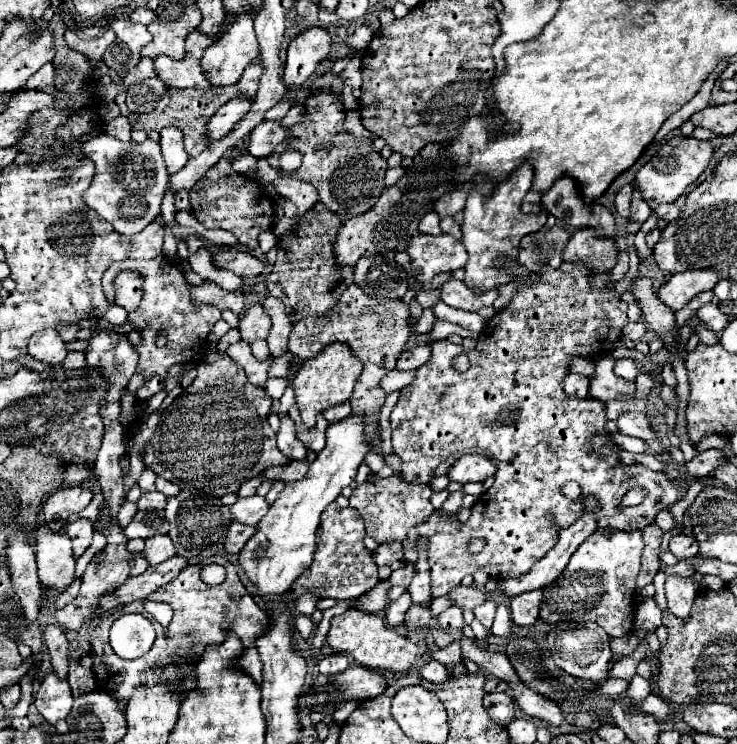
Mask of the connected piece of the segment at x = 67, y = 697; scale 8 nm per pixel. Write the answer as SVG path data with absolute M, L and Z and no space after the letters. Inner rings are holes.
M53 672L45 676L39 692L35 694L35 708L39 710L39 714L55 726L59 720L69 716L71 706L73 696L67 680L59 680Z

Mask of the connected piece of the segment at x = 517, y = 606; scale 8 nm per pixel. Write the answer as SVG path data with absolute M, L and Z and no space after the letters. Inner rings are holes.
M531 590L531 592L523 592L519 596L513 596L509 602L513 624L517 624L517 626L535 624L539 604L541 604L541 590Z

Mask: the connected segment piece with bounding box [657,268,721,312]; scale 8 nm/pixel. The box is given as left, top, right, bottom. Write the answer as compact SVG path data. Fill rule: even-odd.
M713 268L705 270L685 270L677 272L669 278L667 284L663 284L657 292L659 300L673 308L675 312L681 310L693 296L705 290L713 290L713 286L721 280L721 274Z

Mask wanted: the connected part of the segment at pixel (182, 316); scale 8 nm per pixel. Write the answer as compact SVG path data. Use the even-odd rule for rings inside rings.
M157 256L155 260L123 260L111 264L103 276L103 292L113 300L113 278L121 270L137 270L145 276L145 296L141 300L141 306L127 316L127 322L143 336L141 346L135 346L139 354L139 364L137 364L137 374L143 374L145 380L159 376L167 378L167 372L173 364L191 364L199 362L203 354L197 354L205 344L207 336L211 334L215 322L221 318L221 310L217 308L191 308L191 296L187 292L187 280L183 272L165 256ZM157 332L167 334L167 346L157 348L155 338Z

